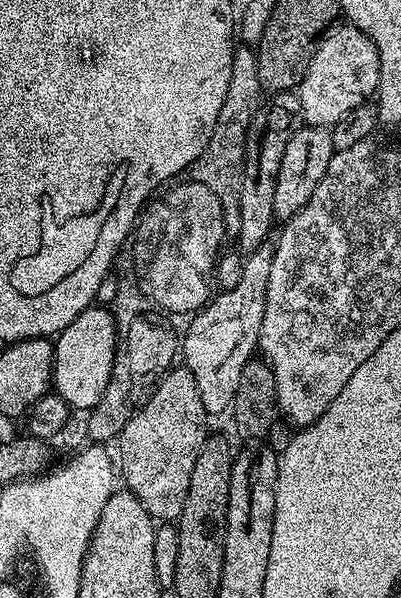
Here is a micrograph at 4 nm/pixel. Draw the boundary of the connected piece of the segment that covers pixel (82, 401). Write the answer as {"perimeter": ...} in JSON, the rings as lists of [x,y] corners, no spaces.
{"perimeter":[[[92,306],[77,314],[65,330],[54,337],[54,391],[72,410],[90,410],[101,402],[115,361],[115,313],[110,307]]]}

